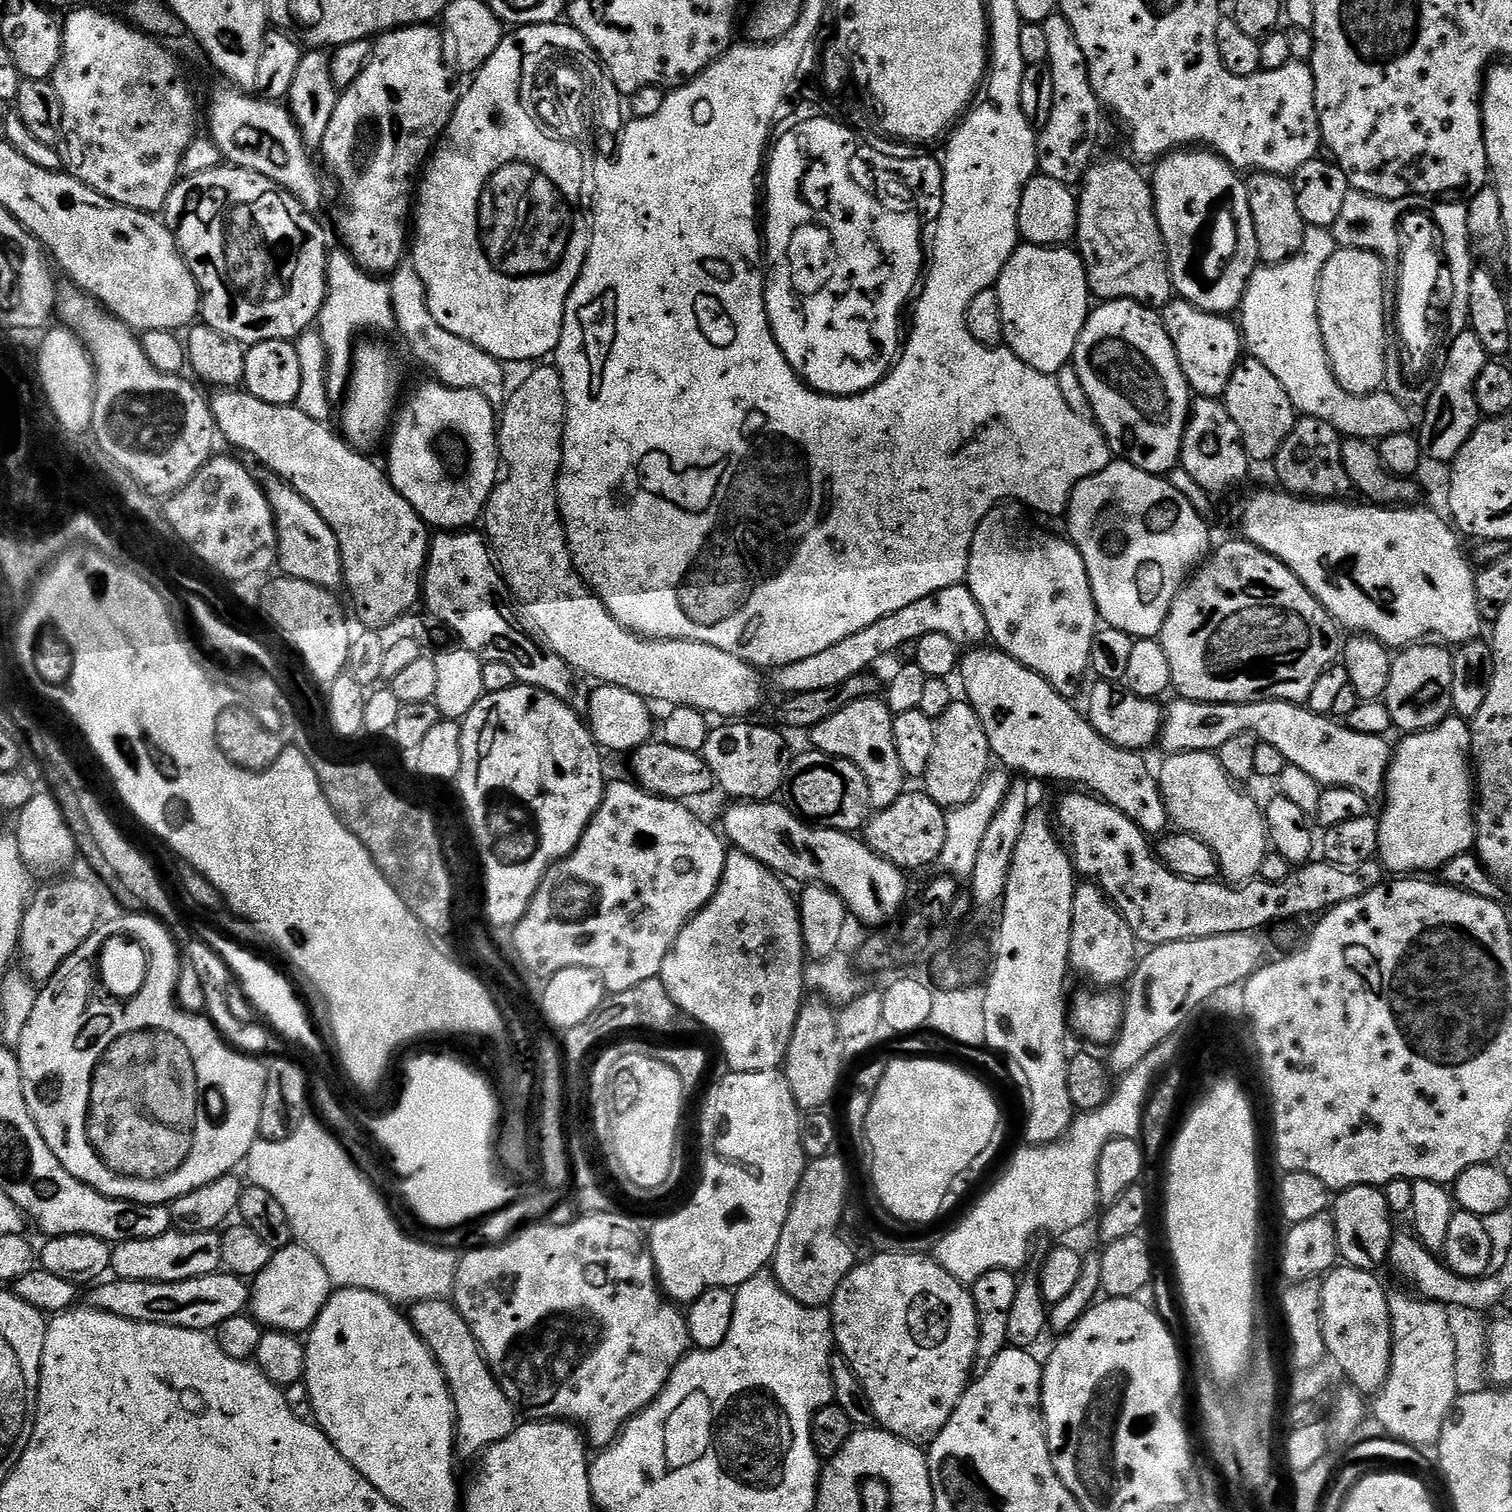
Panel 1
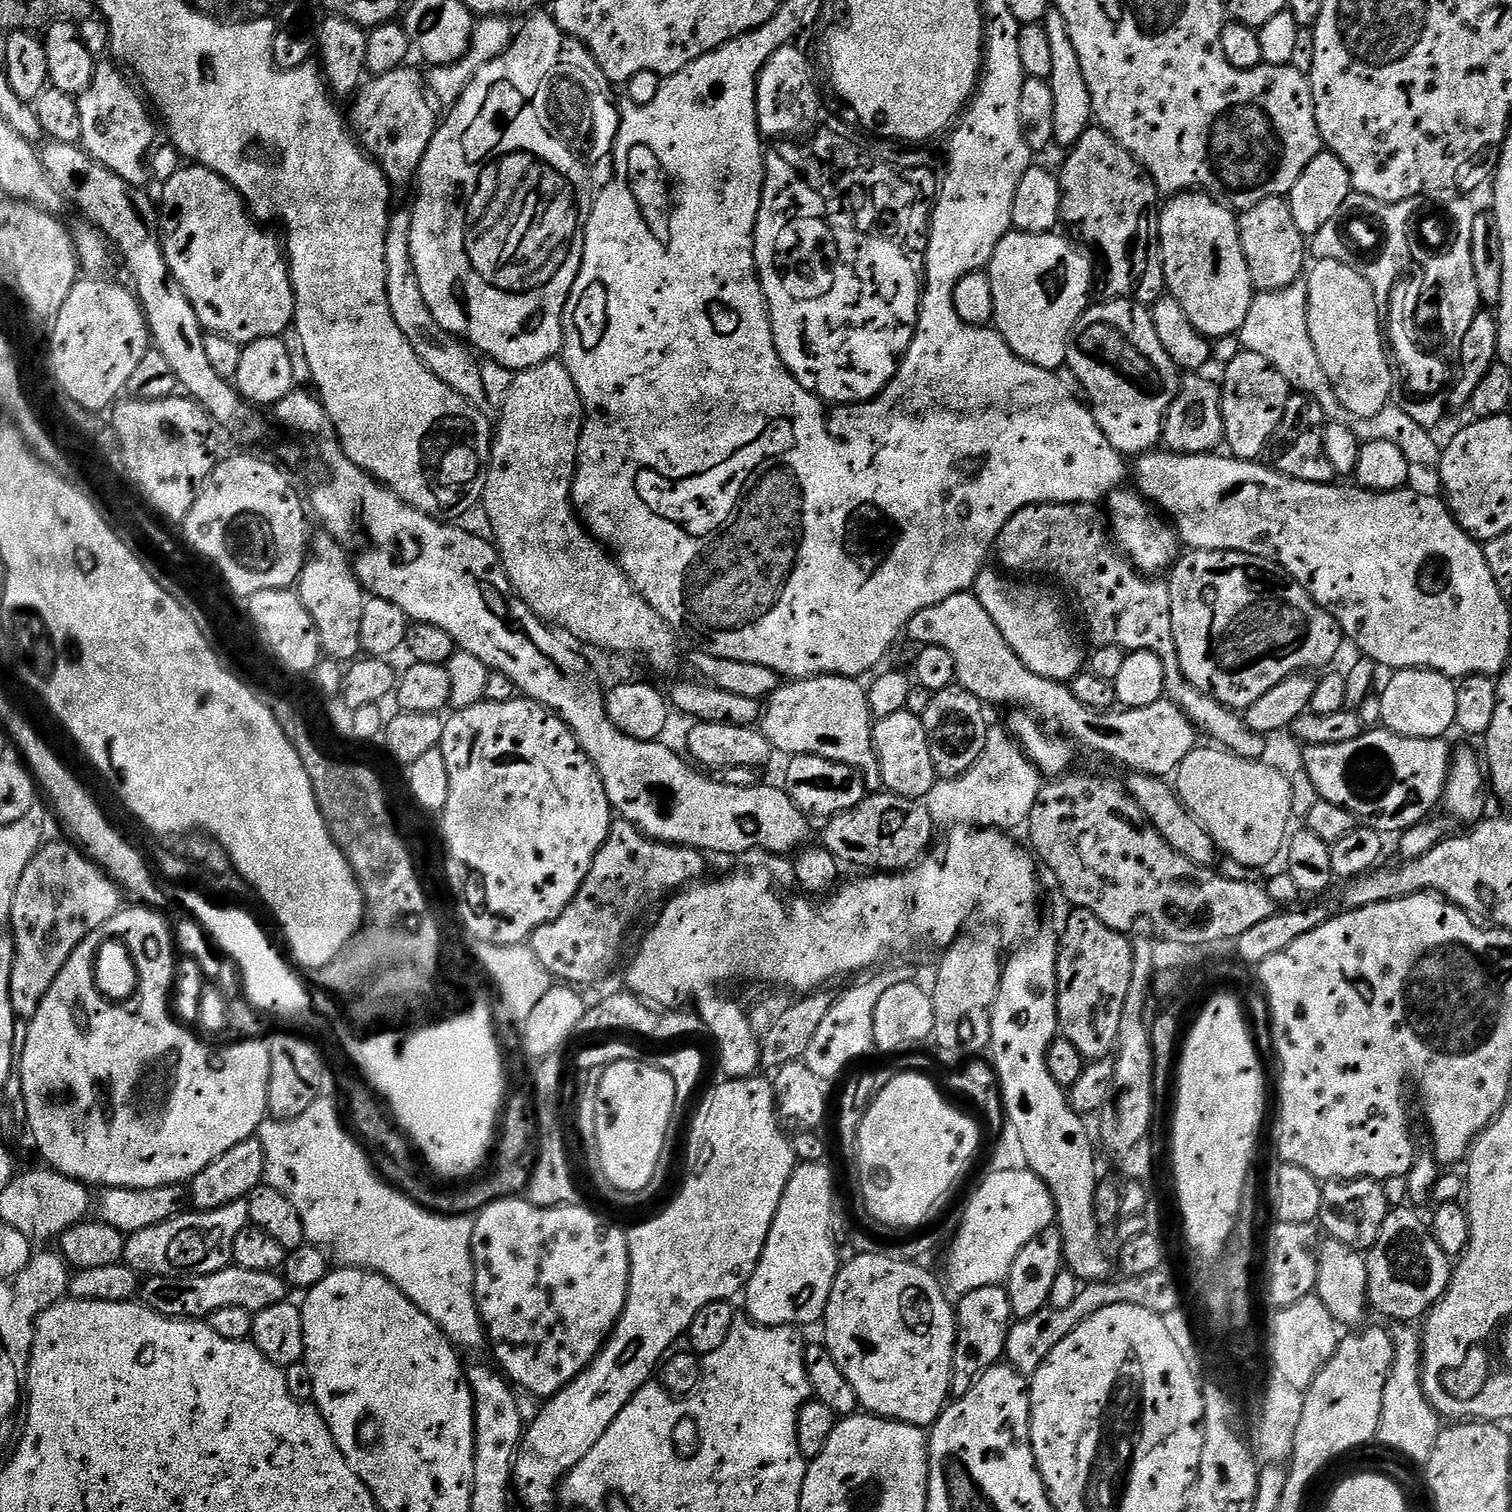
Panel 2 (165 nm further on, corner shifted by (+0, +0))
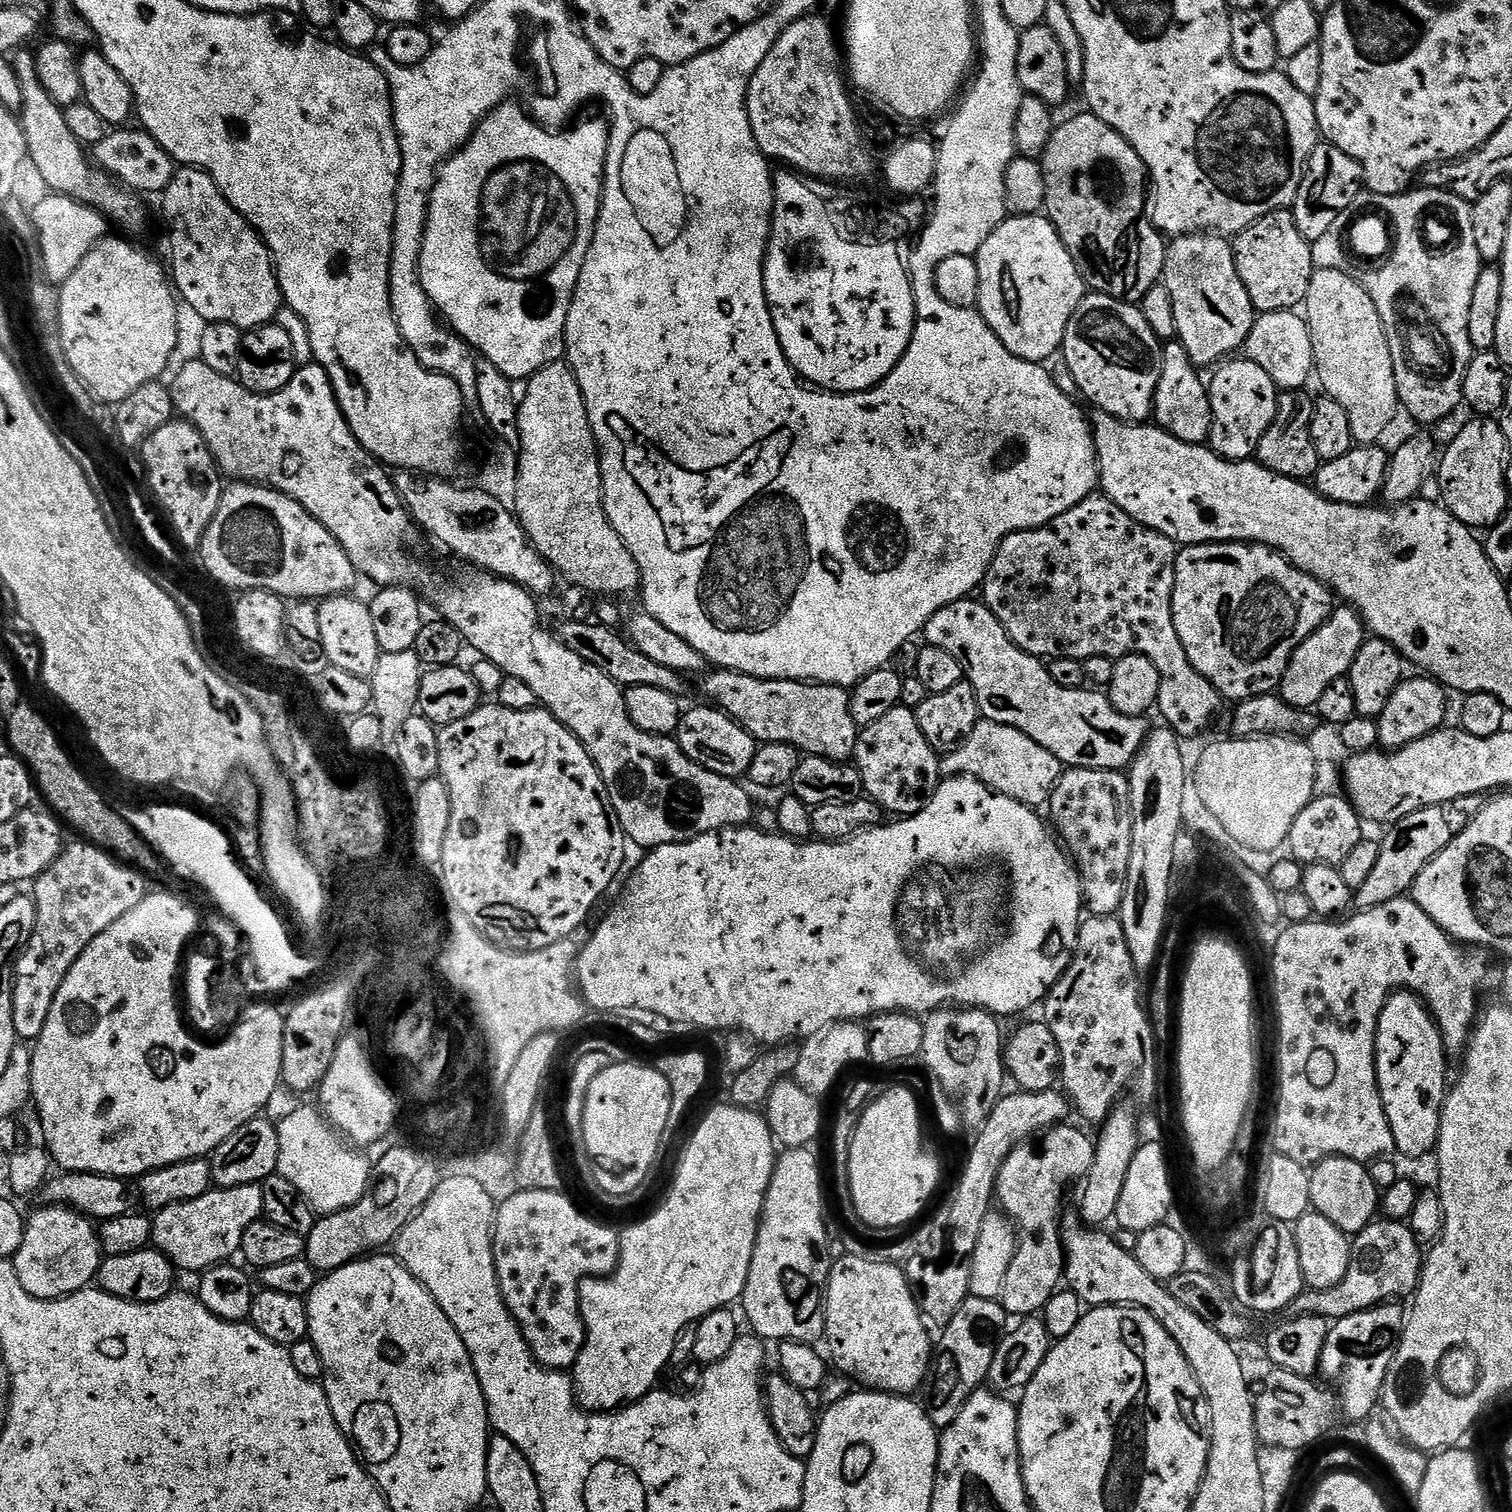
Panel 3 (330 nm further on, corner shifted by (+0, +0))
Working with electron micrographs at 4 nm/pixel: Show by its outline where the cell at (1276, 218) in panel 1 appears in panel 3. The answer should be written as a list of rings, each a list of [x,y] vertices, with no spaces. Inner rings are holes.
[[[1288,208],[1266,214],[1246,230],[1235,233],[1231,246],[1238,278],[1242,278],[1242,286],[1246,286],[1246,294],[1250,294],[1257,313],[1293,311],[1307,301],[1314,271],[1312,244],[1298,234],[1298,226]]]

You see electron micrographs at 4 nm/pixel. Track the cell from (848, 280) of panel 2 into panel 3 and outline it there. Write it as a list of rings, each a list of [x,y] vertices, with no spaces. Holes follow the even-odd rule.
[[[784,171],[786,172],[781,176],[779,173],[778,176],[778,210],[772,213],[772,233],[768,236],[768,254],[764,257],[764,289],[768,299],[768,309],[774,322],[774,330],[797,377],[803,378],[809,385],[820,390],[841,394],[866,392],[882,383],[892,373],[894,366],[898,366],[898,362],[906,354],[912,341],[912,331],[916,325],[916,307],[912,293],[912,280],[908,276],[905,257],[903,255],[900,257],[901,249],[894,246],[848,248],[848,244],[840,244],[840,240],[832,236],[832,228],[828,228],[828,220],[824,220],[824,208],[820,208],[819,202],[808,193],[808,188],[804,188],[804,178],[791,171]]]

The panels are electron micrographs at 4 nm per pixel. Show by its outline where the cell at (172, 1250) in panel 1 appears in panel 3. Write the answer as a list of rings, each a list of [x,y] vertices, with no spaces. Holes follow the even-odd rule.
[[[262,1184],[213,1187],[202,1198],[159,1209],[152,1216],[152,1244],[181,1273],[203,1274],[216,1264],[231,1261],[242,1246],[242,1234],[263,1215]]]

